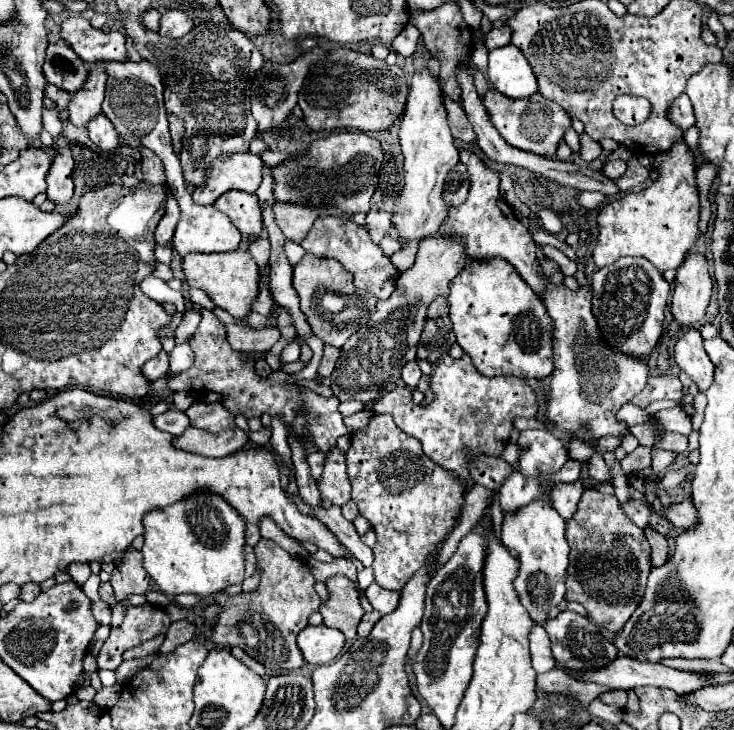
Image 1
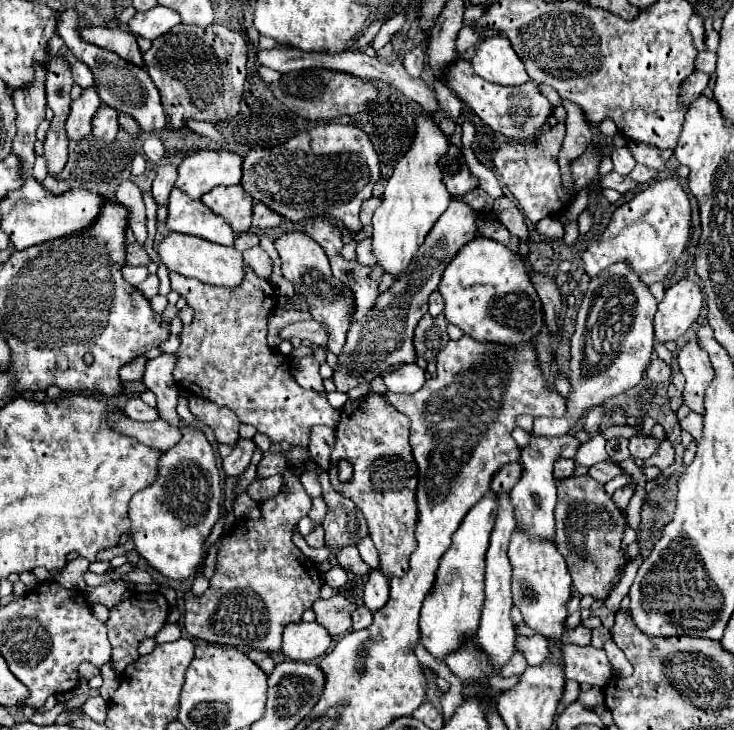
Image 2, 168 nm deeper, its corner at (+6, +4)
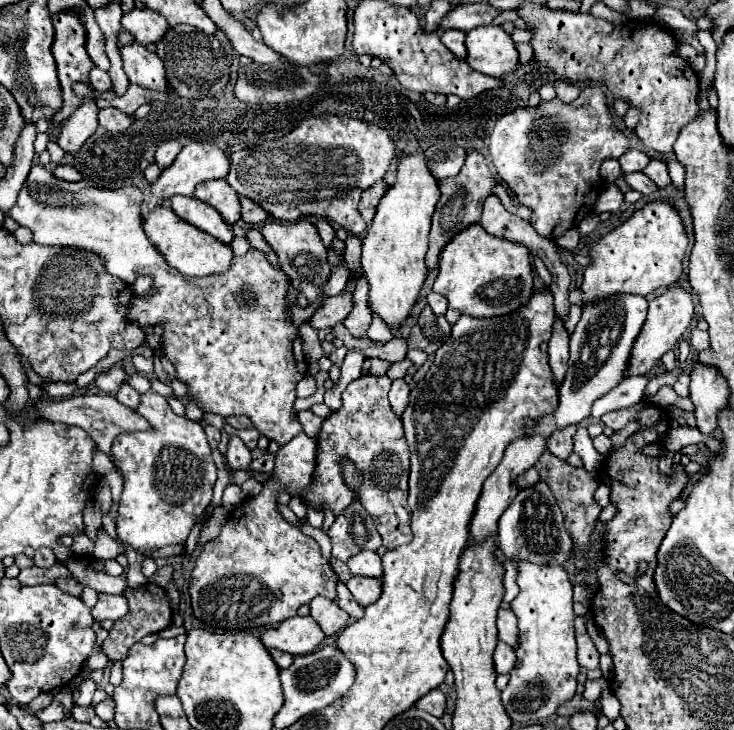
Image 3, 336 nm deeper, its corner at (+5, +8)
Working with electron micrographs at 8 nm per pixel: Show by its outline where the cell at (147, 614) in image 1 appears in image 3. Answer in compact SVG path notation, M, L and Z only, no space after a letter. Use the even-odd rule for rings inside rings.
M148 582L148 584L134 588L134 590L128 588L124 592L124 596L130 604L130 610L128 610L126 616L122 616L120 620L114 622L114 628L108 632L108 638L102 644L110 662L122 662L124 656L128 654L128 650L132 648L132 644L136 644L146 634L156 634L156 632L160 632L160 630L164 630L172 624L172 608L170 608L170 600L168 600L164 588Z

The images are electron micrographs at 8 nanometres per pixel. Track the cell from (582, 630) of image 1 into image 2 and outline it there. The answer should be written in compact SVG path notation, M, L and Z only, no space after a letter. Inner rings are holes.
M577 626L575 630L567 630L567 636L563 636L563 644L579 644L579 646L587 646L591 644L591 630Z

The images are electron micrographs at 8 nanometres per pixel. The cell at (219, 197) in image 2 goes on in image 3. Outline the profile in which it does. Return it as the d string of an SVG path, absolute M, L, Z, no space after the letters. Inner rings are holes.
M210 180L210 182L198 184L194 196L214 206L228 224L236 224L242 218L240 216L240 198L226 180Z

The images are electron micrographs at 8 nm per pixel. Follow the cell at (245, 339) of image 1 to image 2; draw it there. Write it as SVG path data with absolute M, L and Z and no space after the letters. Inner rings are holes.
M307 320L307 322L295 322L295 324L289 324L281 330L281 338L283 340L289 340L289 338L301 338L301 340L309 340L317 346L325 346L327 344L327 328L317 322L317 320Z

